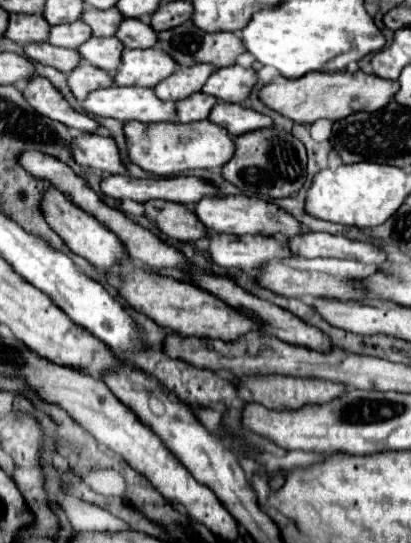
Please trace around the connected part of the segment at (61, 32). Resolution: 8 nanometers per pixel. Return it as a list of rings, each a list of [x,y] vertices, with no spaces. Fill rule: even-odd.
[[[81,20],[71,22],[71,24],[59,24],[51,28],[49,42],[53,46],[63,46],[63,48],[79,48],[79,44],[87,42],[91,38],[91,28],[83,24]]]

